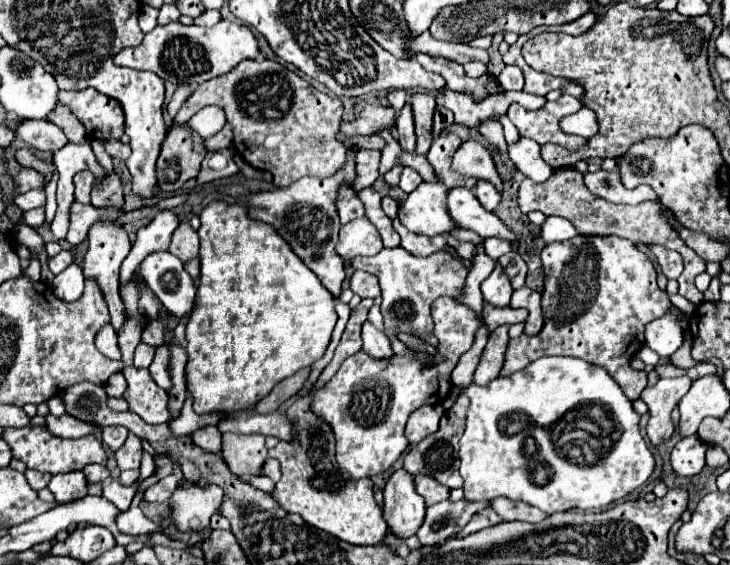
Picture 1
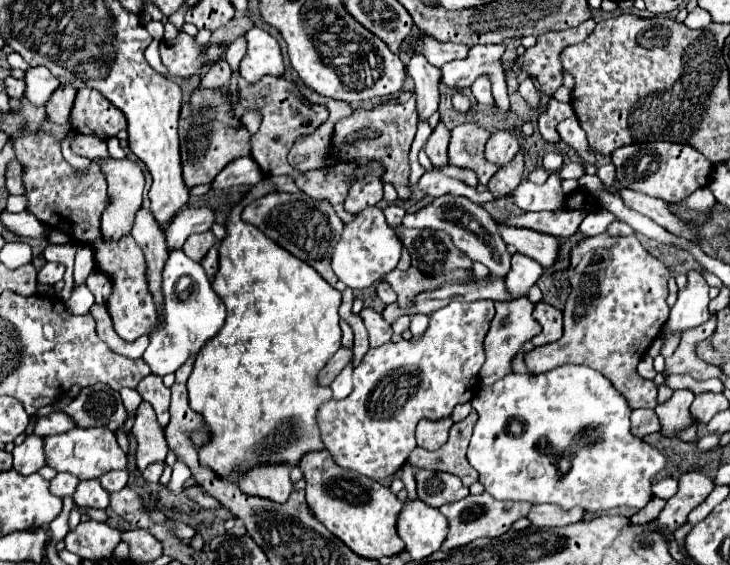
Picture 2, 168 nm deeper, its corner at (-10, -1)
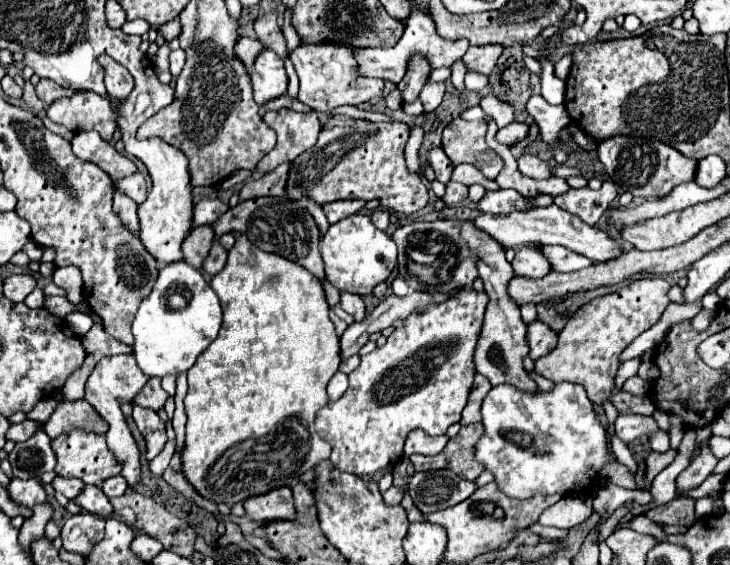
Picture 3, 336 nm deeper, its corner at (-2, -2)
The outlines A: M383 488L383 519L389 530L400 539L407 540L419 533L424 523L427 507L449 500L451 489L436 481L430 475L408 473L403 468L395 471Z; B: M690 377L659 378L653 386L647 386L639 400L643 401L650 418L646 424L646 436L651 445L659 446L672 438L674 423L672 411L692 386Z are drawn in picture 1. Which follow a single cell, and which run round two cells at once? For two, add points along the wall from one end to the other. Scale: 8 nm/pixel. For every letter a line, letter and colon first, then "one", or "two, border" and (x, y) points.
A: two, border (413, 476), (412, 484), (414, 490), (427, 506)
B: one

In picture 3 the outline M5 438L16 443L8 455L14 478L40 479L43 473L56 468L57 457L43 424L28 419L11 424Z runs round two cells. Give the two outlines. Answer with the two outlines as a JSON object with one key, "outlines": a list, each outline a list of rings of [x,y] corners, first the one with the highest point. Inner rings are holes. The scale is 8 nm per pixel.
{"outlines":[[[[26,419],[22,423],[11,424],[9,430],[6,431],[5,438],[7,441],[14,441],[14,443],[21,443],[30,439],[38,430],[39,422]]],[[[39,424],[38,430],[27,441],[16,443],[8,455],[14,478],[40,479],[43,473],[54,471],[57,457],[51,447],[51,439]]]]}

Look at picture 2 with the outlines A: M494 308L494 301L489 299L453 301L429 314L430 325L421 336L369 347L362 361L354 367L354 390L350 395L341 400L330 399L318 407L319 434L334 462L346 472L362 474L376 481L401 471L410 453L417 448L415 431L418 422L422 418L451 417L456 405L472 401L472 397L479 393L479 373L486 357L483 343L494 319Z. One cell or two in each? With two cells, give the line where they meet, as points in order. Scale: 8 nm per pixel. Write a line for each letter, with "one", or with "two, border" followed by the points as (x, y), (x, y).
A: one

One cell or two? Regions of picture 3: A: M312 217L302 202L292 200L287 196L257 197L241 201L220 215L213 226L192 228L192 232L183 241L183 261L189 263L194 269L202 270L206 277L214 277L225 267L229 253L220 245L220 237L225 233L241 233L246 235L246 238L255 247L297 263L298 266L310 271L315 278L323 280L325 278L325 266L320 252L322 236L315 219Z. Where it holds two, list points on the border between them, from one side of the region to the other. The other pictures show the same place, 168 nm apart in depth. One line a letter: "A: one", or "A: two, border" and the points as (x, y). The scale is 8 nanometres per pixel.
A: two, border (212, 226), (213, 239), (209, 252), (201, 264), (202, 269)

